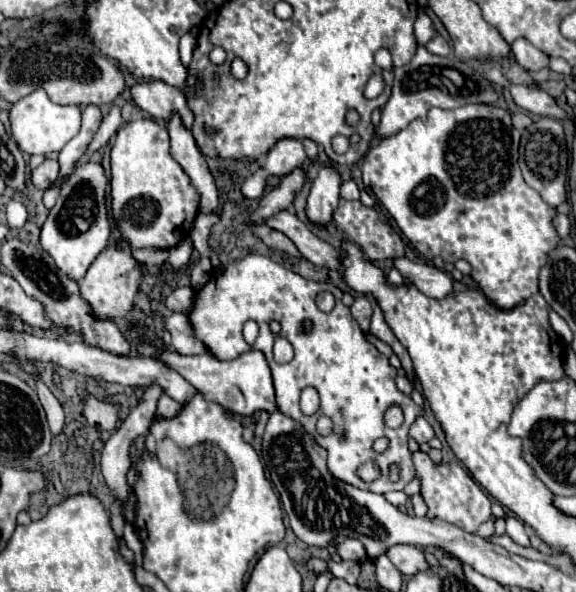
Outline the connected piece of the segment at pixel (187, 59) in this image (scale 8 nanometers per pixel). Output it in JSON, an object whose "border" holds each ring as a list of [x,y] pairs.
{"border":[[[185,33],[181,37],[181,43],[179,43],[179,49],[183,51],[183,65],[189,65],[191,63],[191,55],[193,55],[193,47],[195,47],[195,37]]]}

